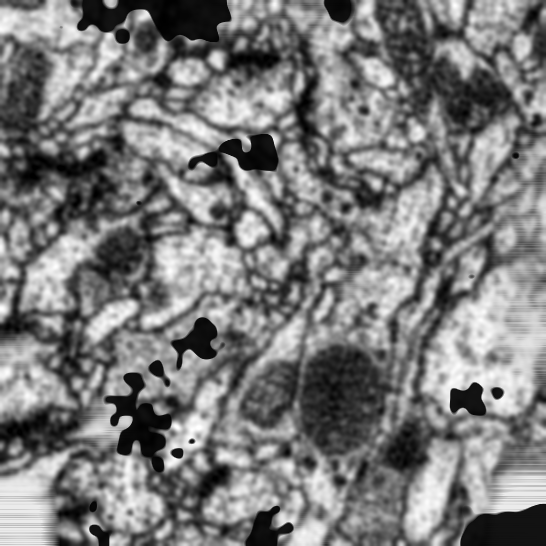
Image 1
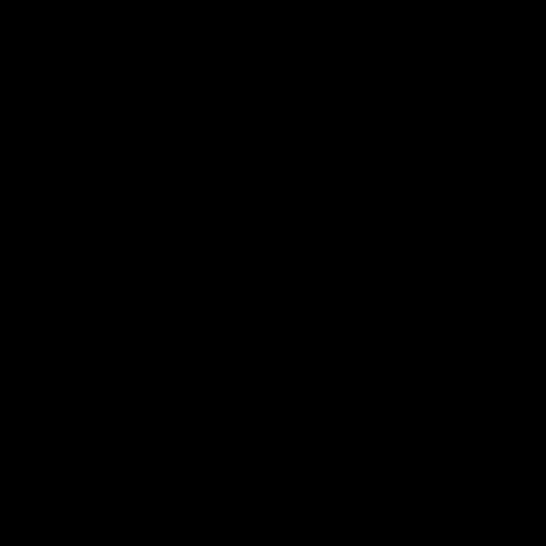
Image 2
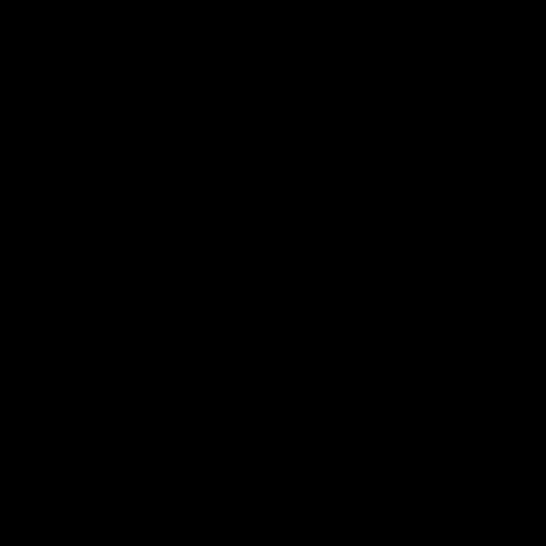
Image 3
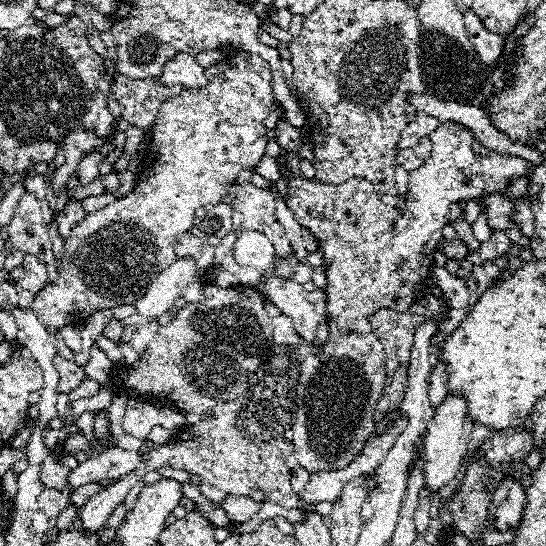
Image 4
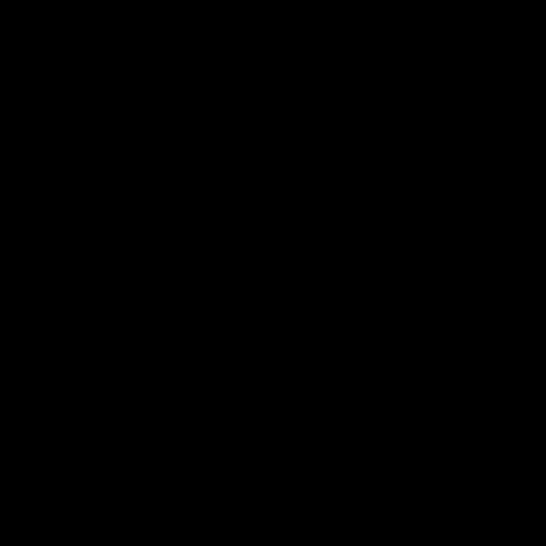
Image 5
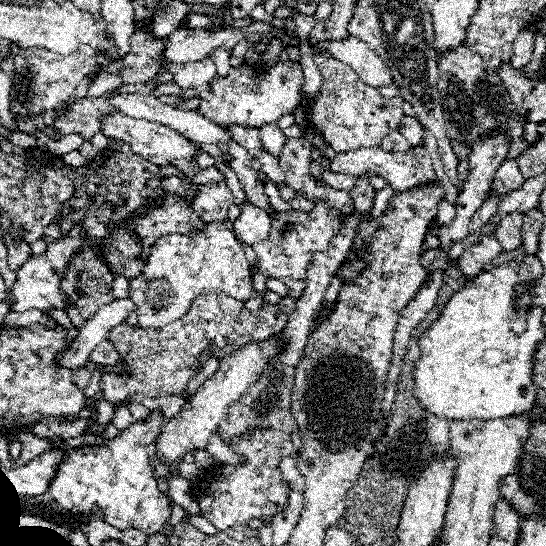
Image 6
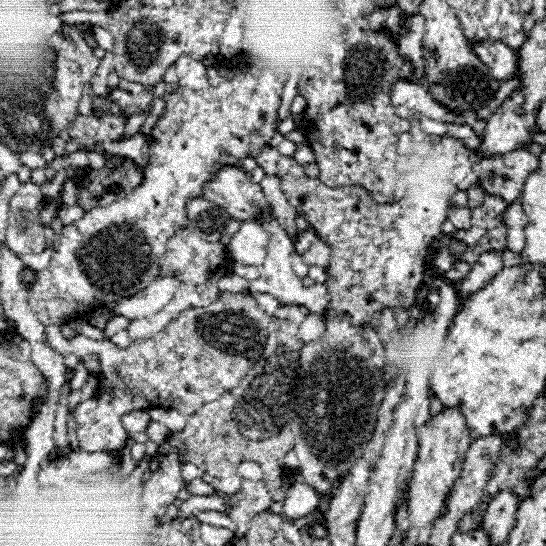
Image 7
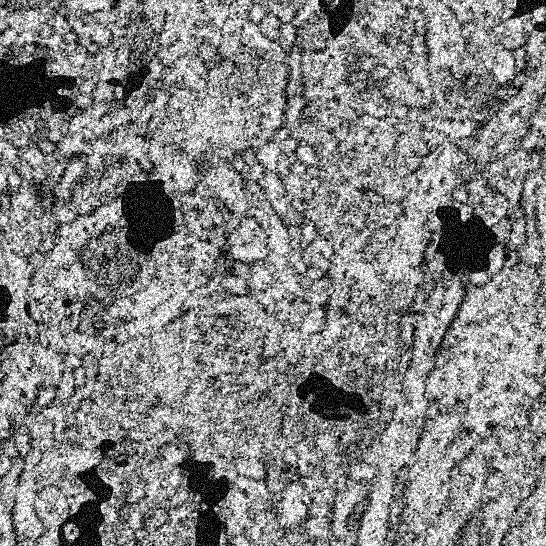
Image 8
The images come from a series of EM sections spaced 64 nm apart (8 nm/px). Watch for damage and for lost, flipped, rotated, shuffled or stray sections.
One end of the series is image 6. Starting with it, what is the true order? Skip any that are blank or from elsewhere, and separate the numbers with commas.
6, 1, 8, 7, 4

